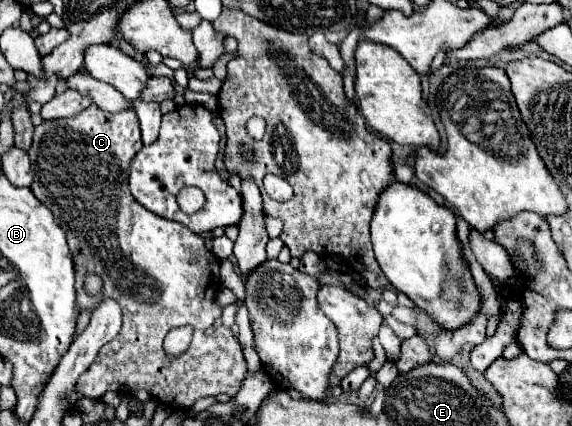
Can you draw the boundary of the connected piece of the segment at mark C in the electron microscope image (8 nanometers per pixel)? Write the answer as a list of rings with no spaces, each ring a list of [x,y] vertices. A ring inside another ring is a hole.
[[[92,104],[76,116],[62,120],[46,120],[36,126],[32,146],[28,150],[34,174],[30,190],[44,206],[50,208],[56,224],[62,226],[62,230],[66,232],[74,260],[76,288],[82,288],[86,272],[96,272],[104,280],[104,292],[100,298],[88,298],[84,290],[76,296],[76,312],[94,312],[102,298],[112,298],[120,304],[124,316],[122,332],[112,342],[100,348],[96,362],[92,362],[92,366],[80,376],[76,390],[80,390],[86,398],[98,400],[106,392],[130,394],[138,388],[144,388],[162,404],[170,408],[188,410],[198,398],[218,396],[224,392],[236,394],[246,374],[246,362],[240,344],[230,328],[218,324],[214,334],[206,334],[206,328],[218,322],[222,310],[214,304],[214,296],[206,296],[208,288],[220,272],[220,262],[204,246],[204,238],[190,232],[186,226],[180,226],[178,222],[168,222],[152,214],[150,210],[144,210],[144,206],[140,206],[140,202],[136,202],[128,190],[128,164],[140,148],[142,138],[138,118],[132,110],[112,114],[98,110]],[[186,324],[194,328],[192,344],[178,360],[172,360],[166,356],[162,340],[172,328]]]

